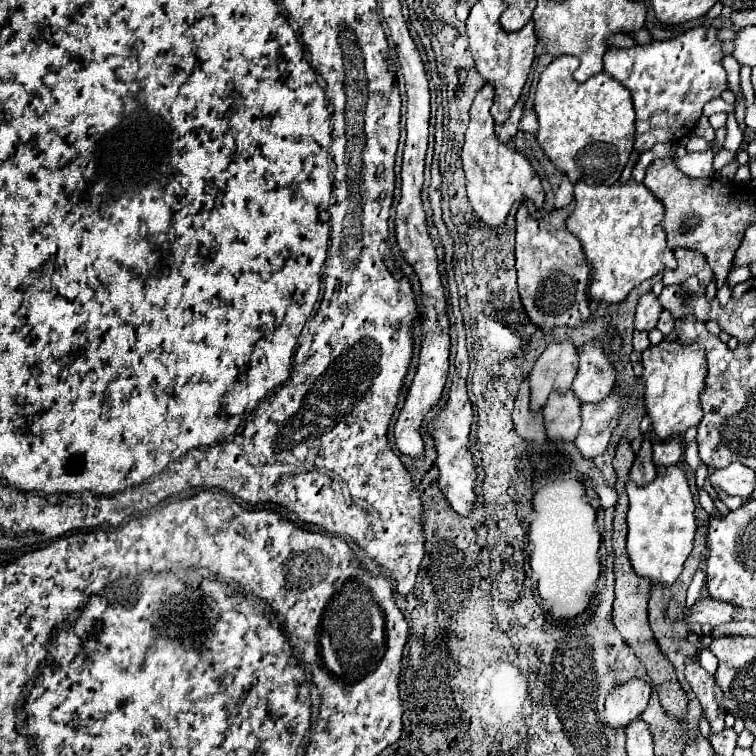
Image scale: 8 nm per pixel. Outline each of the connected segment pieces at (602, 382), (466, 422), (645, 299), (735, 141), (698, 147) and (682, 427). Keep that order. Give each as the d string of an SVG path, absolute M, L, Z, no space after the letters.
M586 342L580 350L580 370L574 378L572 390L580 402L598 404L616 384L616 368L604 354L600 342Z
M452 382L450 386L450 398L446 408L434 418L432 422L432 438L436 442L438 450L438 486L442 494L446 496L448 504L452 506L454 512L460 512L460 516L472 516L472 510L476 506L476 466L472 452L468 450L468 436L470 436L470 426L472 426L472 404L466 394L466 382Z
M654 292L644 294L644 296L640 298L640 302L638 302L638 308L636 308L634 328L640 330L640 332L642 332L642 330L650 332L650 330L656 326L658 318L660 318L660 312L662 312L662 306L660 306L658 298L654 296Z
M728 114L726 128L728 128L728 134L726 134L726 140L724 140L724 148L730 150L730 152L736 152L740 148L740 142L742 142L742 132L738 128L738 122L736 122L734 114Z
M690 136L688 144L686 144L686 152L706 152L708 150L708 142L700 136Z
M664 338L658 346L648 346L642 352L644 378L646 378L646 412L652 418L654 432L660 440L684 436L690 426L702 420L700 394L706 380L704 350L696 344L686 346L678 340Z

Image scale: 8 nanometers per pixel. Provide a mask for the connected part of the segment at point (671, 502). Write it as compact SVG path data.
M678 466L656 468L656 478L646 484L638 486L628 482L628 558L638 572L638 576L646 576L654 582L672 584L682 566L692 552L694 546L694 532L696 532L696 518L694 518L694 498L686 480L686 474Z

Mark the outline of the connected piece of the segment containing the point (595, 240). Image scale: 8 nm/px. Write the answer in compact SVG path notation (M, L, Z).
M630 178L628 182L618 180L612 186L604 186L604 184L588 186L584 182L578 182L574 186L574 198L576 198L576 208L568 216L566 226L580 240L584 256L592 268L590 270L592 300L608 302L608 304L622 302L632 288L652 278L654 274L662 272L664 268L676 266L672 250L666 246L666 232L660 228L660 222L664 218L664 206L644 184L638 184L634 178Z

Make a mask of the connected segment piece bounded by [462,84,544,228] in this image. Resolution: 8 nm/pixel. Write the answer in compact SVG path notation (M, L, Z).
M484 84L478 90L474 104L470 108L470 126L466 130L466 142L462 148L462 164L464 164L466 178L468 178L466 190L468 190L470 206L486 224L496 228L504 224L516 200L526 200L530 196L534 206L542 208L544 188L530 160L522 152L518 152L514 146L500 142L498 136L494 134L494 120L490 114L492 100L494 100L494 86Z

